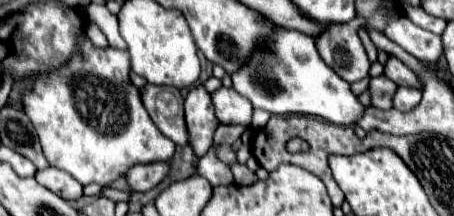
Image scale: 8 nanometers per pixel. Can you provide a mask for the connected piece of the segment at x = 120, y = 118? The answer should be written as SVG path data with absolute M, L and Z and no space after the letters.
M80 34L78 52L72 54L66 66L36 76L32 88L22 94L24 112L36 128L46 160L50 162L50 166L66 170L82 186L90 182L106 186L116 178L124 176L128 168L132 168L138 162L160 162L170 160L174 155L175 144L168 142L168 138L164 138L164 134L156 130L152 118L148 118L140 102L138 88L134 88L128 80L128 72L130 62L126 50L116 50L112 46L96 48L86 34Z

